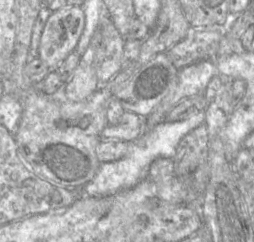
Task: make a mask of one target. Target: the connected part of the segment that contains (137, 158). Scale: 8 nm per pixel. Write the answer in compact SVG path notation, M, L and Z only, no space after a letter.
M205 110L196 112L182 121L160 122L153 129L143 133L138 140L132 142L127 155L122 159L101 163L95 177L80 189L81 194L90 197L105 197L135 187L141 180L148 177L150 165L154 160L160 157L173 160L181 139L204 123Z

